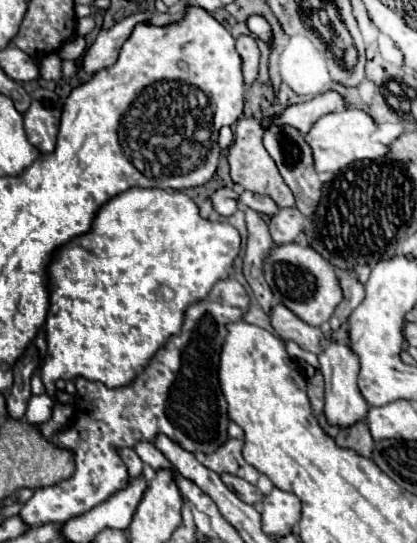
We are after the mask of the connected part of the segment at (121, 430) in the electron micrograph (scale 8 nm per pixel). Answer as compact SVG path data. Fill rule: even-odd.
M231 277L223 279L211 289L207 299L187 309L181 333L169 339L133 385L109 389L103 383L75 379L77 421L53 439L59 447L75 453L75 473L53 487L37 489L19 511L23 523L27 527L39 527L53 521L67 521L125 489L129 475L117 449L133 449L139 441L151 443L159 433L189 453L215 453L229 439L227 401L217 377L221 345L227 335L227 325L241 321L247 309L249 295L245 287ZM101 425L109 431L101 431Z

